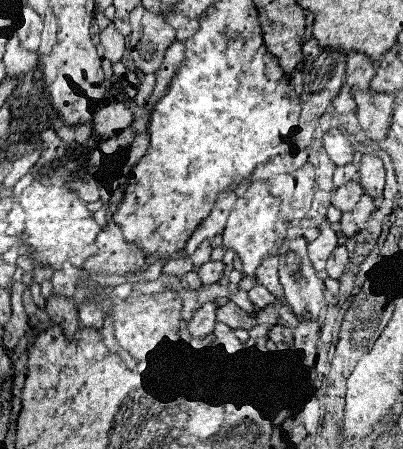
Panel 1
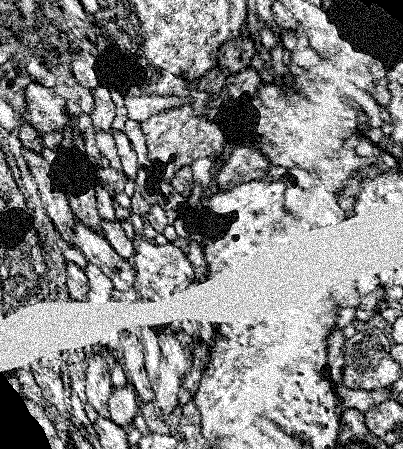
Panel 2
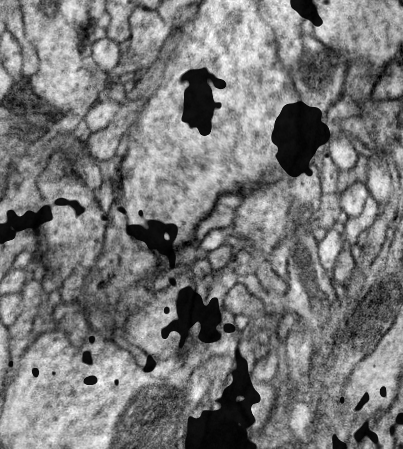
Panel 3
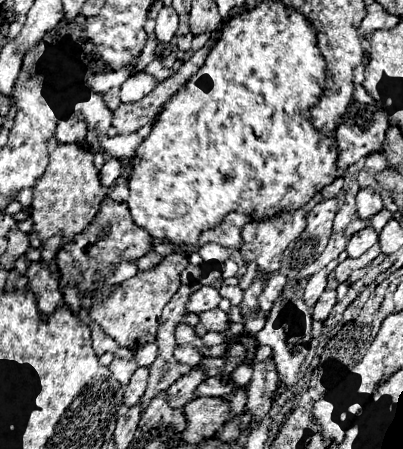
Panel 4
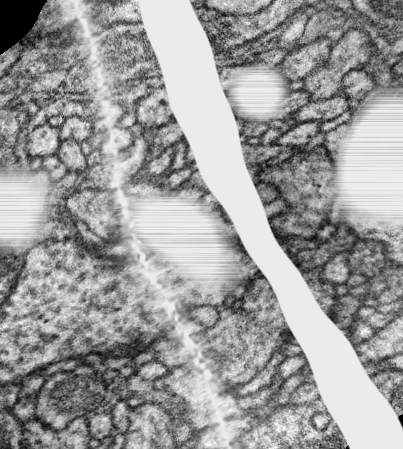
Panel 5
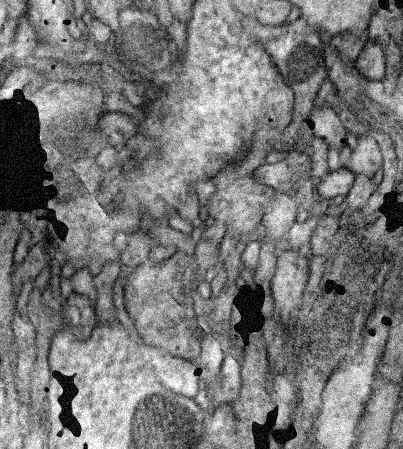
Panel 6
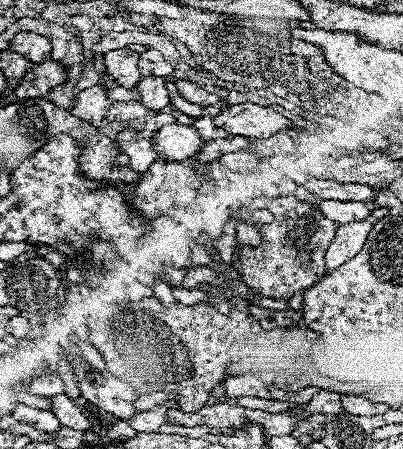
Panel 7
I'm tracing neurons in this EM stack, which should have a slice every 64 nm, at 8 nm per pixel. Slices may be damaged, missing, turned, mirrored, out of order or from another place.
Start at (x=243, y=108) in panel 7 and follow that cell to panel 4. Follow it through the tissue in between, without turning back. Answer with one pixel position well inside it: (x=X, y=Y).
(x=266, y=382)

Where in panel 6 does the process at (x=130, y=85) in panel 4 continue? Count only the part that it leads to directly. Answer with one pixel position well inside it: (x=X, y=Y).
(x=117, y=103)

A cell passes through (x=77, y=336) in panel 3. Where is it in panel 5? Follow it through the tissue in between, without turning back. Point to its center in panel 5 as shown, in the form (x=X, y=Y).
(x=367, y=258)

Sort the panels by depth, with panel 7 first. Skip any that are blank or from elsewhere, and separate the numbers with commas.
7, 6, 5, 2, 1, 3, 4

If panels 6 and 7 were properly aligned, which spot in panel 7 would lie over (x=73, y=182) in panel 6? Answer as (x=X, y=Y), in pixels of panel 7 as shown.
(x=170, y=361)

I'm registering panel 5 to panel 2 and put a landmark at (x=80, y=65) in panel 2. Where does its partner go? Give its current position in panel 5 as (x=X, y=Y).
(x=367, y=75)

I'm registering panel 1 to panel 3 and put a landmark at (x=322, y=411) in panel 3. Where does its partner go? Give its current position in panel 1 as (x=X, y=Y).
(x=331, y=408)

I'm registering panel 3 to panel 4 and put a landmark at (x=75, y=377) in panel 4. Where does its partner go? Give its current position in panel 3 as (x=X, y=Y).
(x=123, y=389)

